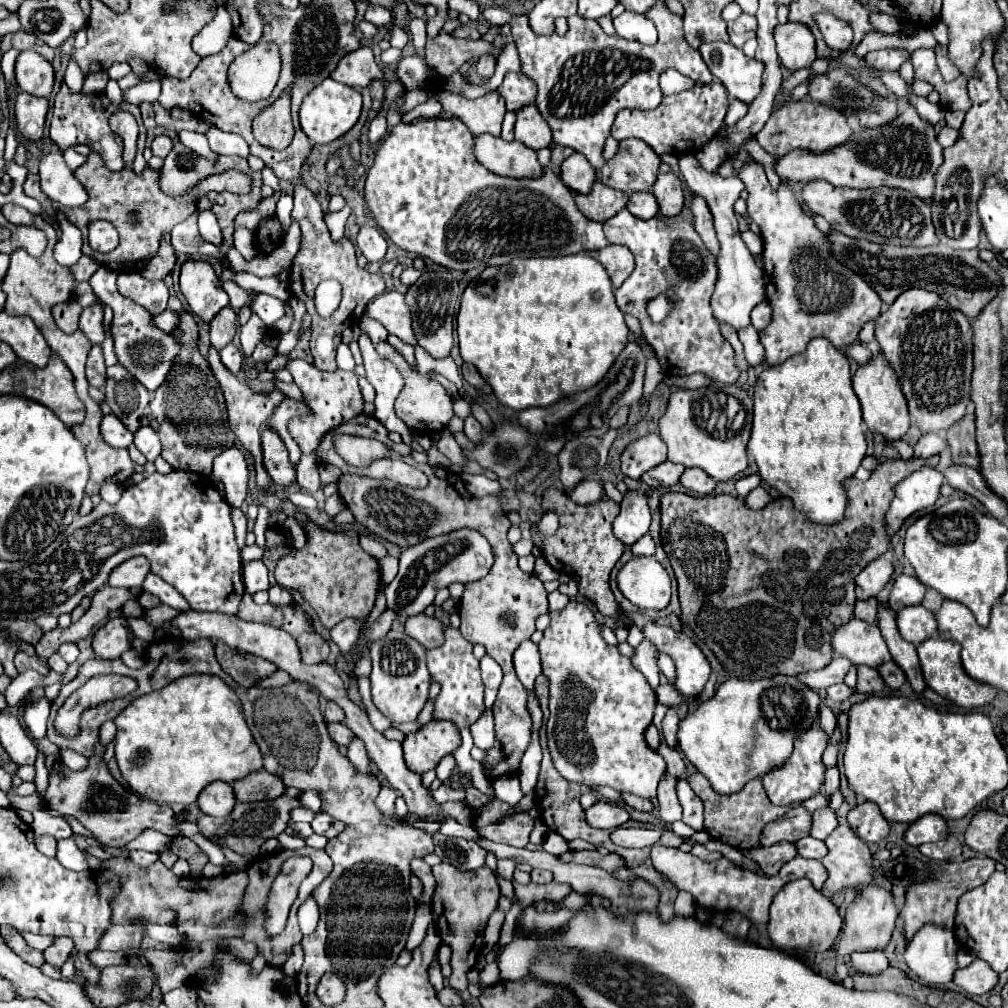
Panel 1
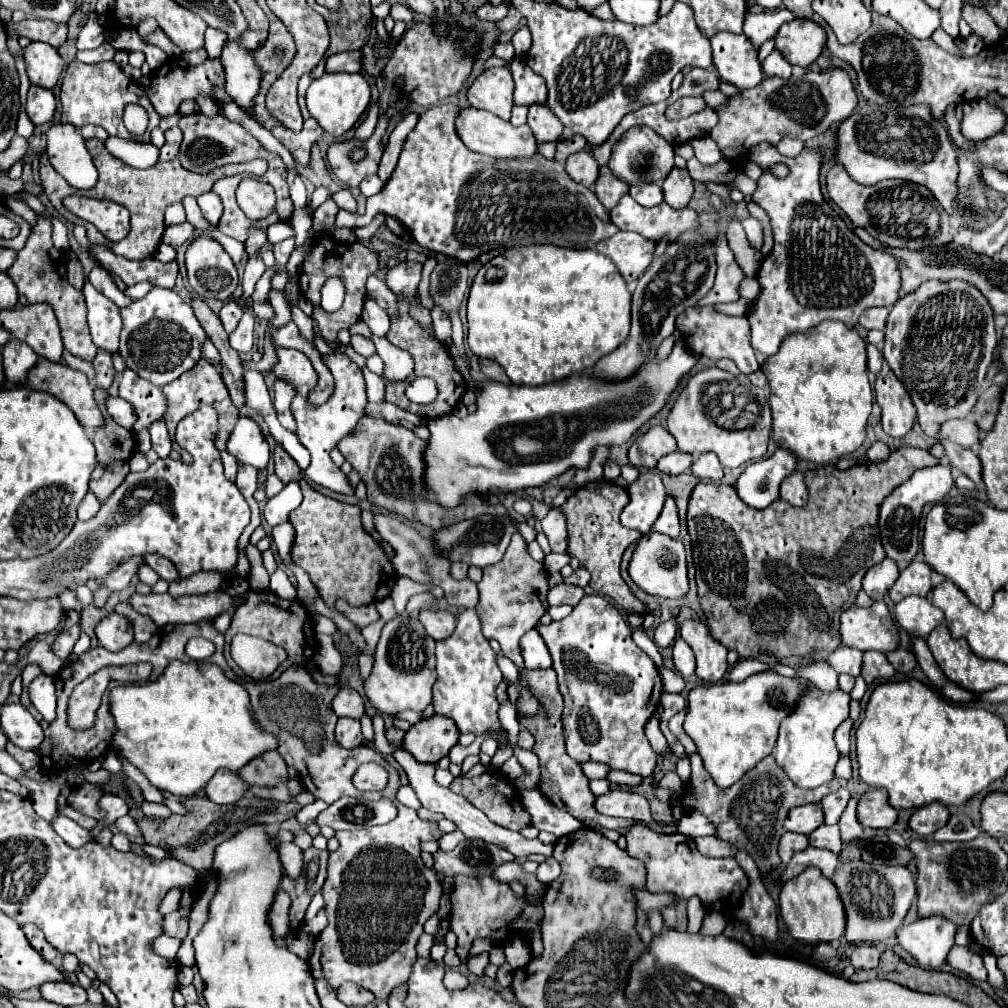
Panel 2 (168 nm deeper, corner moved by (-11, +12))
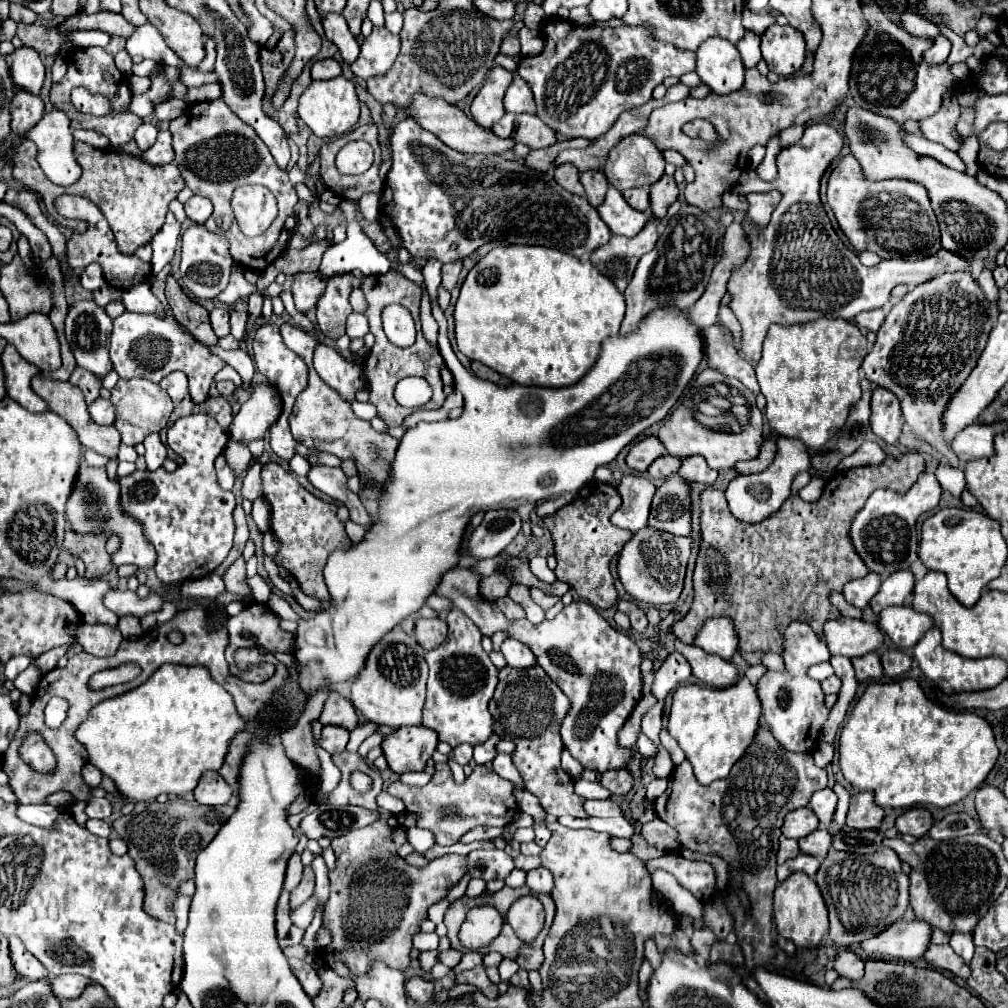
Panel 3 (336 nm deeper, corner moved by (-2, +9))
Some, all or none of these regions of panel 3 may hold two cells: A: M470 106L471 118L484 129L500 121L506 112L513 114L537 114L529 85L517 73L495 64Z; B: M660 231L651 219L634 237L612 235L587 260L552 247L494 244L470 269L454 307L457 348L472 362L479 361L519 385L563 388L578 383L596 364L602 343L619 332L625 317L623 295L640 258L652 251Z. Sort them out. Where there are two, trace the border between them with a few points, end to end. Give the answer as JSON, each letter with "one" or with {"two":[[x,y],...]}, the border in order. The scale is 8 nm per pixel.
{"A":{"two":[[513,72],[513,79],[505,90],[502,99],[502,104],[506,111]]},"B":{"two":[[588,258],[604,275],[622,292]]}}

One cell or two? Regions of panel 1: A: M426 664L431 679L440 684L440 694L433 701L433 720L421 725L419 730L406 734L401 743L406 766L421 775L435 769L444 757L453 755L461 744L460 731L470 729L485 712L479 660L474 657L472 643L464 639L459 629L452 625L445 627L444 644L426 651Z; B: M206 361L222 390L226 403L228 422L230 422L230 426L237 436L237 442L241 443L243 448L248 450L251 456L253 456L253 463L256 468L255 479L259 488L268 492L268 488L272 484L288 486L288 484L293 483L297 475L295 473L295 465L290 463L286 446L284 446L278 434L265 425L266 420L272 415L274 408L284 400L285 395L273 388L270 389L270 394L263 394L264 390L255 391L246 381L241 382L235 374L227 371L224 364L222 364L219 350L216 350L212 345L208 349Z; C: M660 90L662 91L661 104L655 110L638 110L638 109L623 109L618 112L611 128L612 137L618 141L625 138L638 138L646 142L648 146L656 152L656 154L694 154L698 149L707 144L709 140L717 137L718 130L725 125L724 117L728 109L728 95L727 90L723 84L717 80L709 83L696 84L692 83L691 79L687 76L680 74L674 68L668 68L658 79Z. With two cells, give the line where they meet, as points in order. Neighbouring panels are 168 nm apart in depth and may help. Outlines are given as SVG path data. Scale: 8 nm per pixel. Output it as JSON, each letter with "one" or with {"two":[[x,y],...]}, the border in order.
{"A":{"two":[[433,719],[449,721],[459,731]]},"B":{"two":[[264,424],[260,428],[262,462],[265,472],[272,483]]},"C":{"two":[[692,83],[687,89],[663,96]]}}

